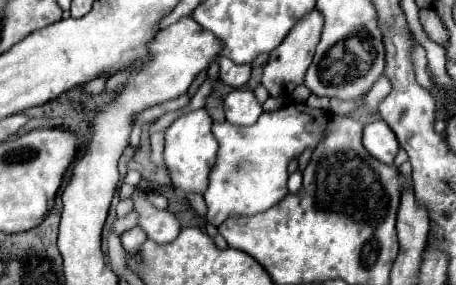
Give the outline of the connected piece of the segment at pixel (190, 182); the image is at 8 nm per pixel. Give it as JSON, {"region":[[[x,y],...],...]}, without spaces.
{"region":[[[205,108],[187,112],[179,116],[167,130],[165,130],[165,162],[171,172],[173,186],[183,192],[199,192],[203,194],[207,188],[209,170],[215,164],[219,144],[211,132],[213,118]]]}

